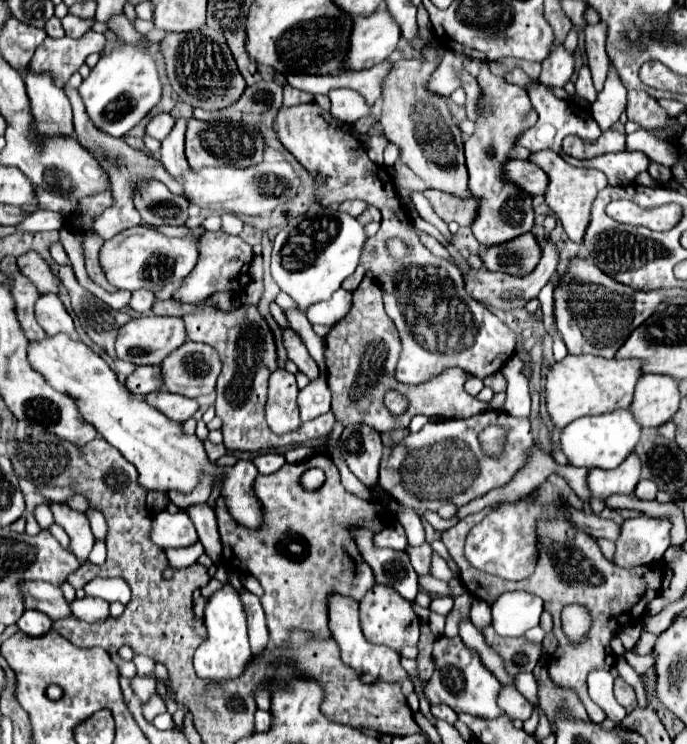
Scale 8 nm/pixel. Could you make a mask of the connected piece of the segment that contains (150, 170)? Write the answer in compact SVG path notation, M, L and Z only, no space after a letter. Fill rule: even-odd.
M66 89L66 95L72 103L72 109L74 109L74 129L76 129L76 137L80 141L82 147L86 147L96 159L98 163L106 169L106 173L110 175L110 185L112 185L112 195L114 195L114 205L108 207L100 217L94 219L92 223L92 229L102 237L102 239L110 239L114 237L116 233L128 229L128 227L134 227L134 225L140 225L140 215L138 211L134 209L134 195L140 191L142 185L148 183L148 179L158 179L158 181L164 181L166 187L172 189L172 193L180 193L180 185L176 185L176 179L164 169L164 165L156 159L156 157L150 157L146 155L144 151L136 151L132 147L128 147L128 143L124 143L122 139L114 139L106 133L100 133L96 127L92 127L92 121L88 121L88 115L84 113L84 103L80 101L80 95L76 89Z

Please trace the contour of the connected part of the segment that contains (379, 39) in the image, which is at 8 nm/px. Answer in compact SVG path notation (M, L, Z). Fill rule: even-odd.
M380 7L370 17L354 17L350 47L344 57L344 71L364 71L370 69L396 49L400 39L400 29L396 29L396 21L388 17L388 11Z

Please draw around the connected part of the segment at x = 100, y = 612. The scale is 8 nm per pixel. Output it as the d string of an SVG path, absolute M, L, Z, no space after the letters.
M76 599L70 603L70 609L74 617L88 623L106 621L110 617L110 605L104 599Z

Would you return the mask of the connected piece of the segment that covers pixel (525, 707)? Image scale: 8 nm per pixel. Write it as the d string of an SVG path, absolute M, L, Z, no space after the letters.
M504 685L498 695L498 707L510 717L510 719L522 719L526 721L532 715L532 705L514 685Z

